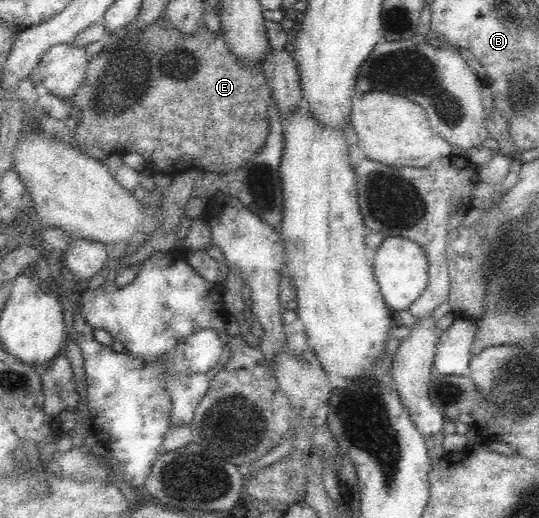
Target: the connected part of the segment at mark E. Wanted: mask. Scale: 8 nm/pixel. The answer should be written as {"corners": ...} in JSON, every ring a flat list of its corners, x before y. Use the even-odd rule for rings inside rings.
{"corners":[[161,16,161,19,157,20,155,24,151,24,147,30,124,31,124,33,120,31,114,34,117,35,115,43,106,44,97,56,90,57,89,64,86,66,85,78,70,98,73,102,72,106,77,112,76,132,69,140,61,138,61,142,66,142,66,144,70,144,70,146,74,146,82,152,87,152,87,149,91,146,95,146,105,153,121,156,127,154,127,152,135,152,143,158,143,162,147,165,147,171,152,175,156,172,159,174,159,172,171,172,173,170,173,176,184,174,191,168,201,168,204,172,219,173,220,175,231,173,241,169,265,146,270,132,269,106,271,106,272,88,268,85,268,80,263,74,261,62,243,64,240,60,237,60,224,41,221,31,215,34,206,27,197,30,197,32,191,32,191,34,179,34]]}

